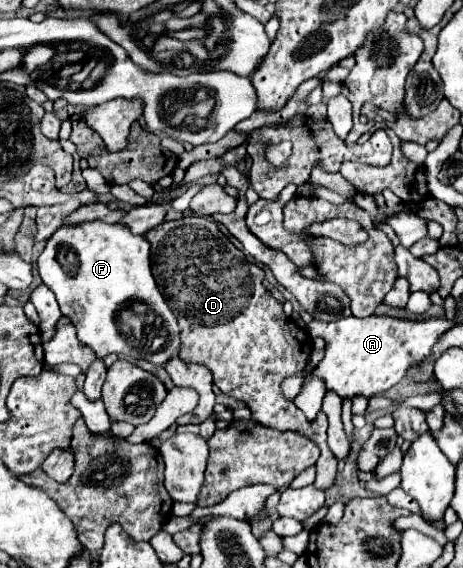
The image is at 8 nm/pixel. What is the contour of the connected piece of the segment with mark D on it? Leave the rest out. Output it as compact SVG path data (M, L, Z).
M183 217L183 219L177 219L177 221L163 221L161 225L149 229L149 231L145 233L145 239L151 243L151 269L153 269L153 277L155 277L157 285L159 285L159 289L161 289L165 301L169 301L169 307L173 309L173 313L175 313L175 317L177 317L177 321L179 321L179 327L182 330L181 349L179 352L182 361L185 363L199 363L199 365L205 365L205 367L211 371L211 375L213 375L213 383L215 383L225 395L231 395L231 397L235 397L235 399L239 399L239 401L245 401L245 403L249 405L249 409L251 409L251 419L253 419L255 423L261 423L261 425L265 425L265 427L273 427L273 429L279 429L279 431L295 431L295 433L299 433L299 435L303 435L303 437L315 441L315 443L319 445L319 449L321 449L321 457L319 457L319 461L317 461L317 465L315 465L315 467L317 467L317 479L315 479L313 485L319 487L319 489L327 489L327 487L335 481L335 475L337 475L337 459L335 459L335 455L331 453L331 449L327 447L327 417L325 417L325 413L319 413L319 417L317 417L313 423L309 423L309 421L305 419L303 411L299 411L293 403L289 403L289 401L283 399L281 389L279 389L279 385L281 385L281 381L283 381L285 377L289 377L289 375L293 375L293 373L297 373L299 369L305 367L307 357L309 357L309 353L311 353L311 337L309 337L309 333L307 333L305 329L301 329L299 325L295 327L295 325L291 323L291 319L289 319L289 317L285 315L285 311L283 311L283 305L267 291L267 287L263 287L263 279L265 279L263 269L257 267L257 265L253 265L253 263L249 263L247 257L245 257L245 253L243 253L241 247L237 245L237 241L235 241L233 237L225 235L225 233L221 231L221 227L219 227L213 219L209 219L209 217Z

